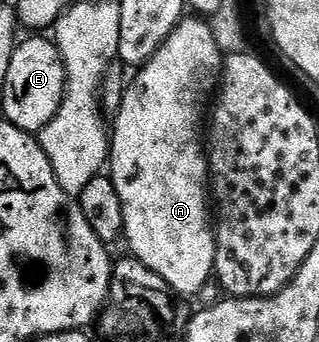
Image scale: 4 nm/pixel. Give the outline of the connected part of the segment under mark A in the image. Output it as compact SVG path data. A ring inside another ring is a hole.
M184 17L176 25L171 36L167 38L165 45L161 45L161 49L144 67L138 68L136 75L139 76L136 77L135 84L132 82L126 88L123 104L118 115L114 118L113 130L110 132L109 177L117 189L117 197L121 197L121 205L125 213L125 225L123 226L125 243L131 246L130 254L145 265L149 265L149 269L153 269L153 273L160 275L170 285L172 292L176 296L195 295L210 279L211 282L213 279L215 269L215 231L213 230L212 208L211 211L207 208L207 199L209 203L209 155L205 150L204 132L203 135L199 132L199 126L203 123L203 102L210 97L211 90L213 90L213 95L216 88L220 86L224 66L225 54L217 45L217 39L214 37L214 31L210 22L203 17Z

